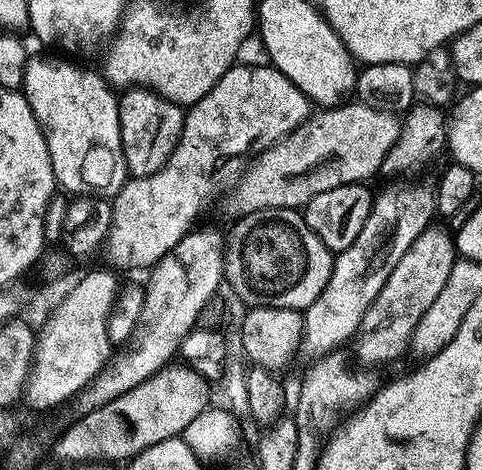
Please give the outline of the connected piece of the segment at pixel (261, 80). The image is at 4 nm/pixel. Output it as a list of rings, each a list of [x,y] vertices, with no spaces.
[[[242,62],[234,63],[232,68],[227,70],[227,74],[223,74],[223,78],[219,78],[219,82],[215,82],[215,86],[211,86],[211,90],[207,94],[203,94],[203,98],[199,98],[199,102],[195,102],[188,111],[185,112],[185,125],[181,131],[179,142],[175,146],[175,150],[171,154],[171,158],[167,158],[165,168],[159,170],[150,176],[135,176],[126,179],[125,184],[119,189],[116,196],[112,197],[111,203],[113,206],[113,217],[111,218],[111,226],[109,233],[105,236],[103,243],[103,251],[105,256],[114,264],[112,267],[117,268],[145,268],[144,270],[152,269],[154,264],[158,264],[163,257],[169,253],[175,246],[175,242],[179,242],[183,237],[191,231],[192,224],[197,214],[200,212],[201,207],[208,202],[212,196],[213,191],[217,188],[217,171],[224,166],[229,160],[229,168],[234,174],[240,173],[246,167],[247,160],[243,157],[256,146],[261,143],[262,149],[269,148],[271,145],[277,143],[278,140],[283,139],[289,132],[294,132],[296,128],[305,120],[309,119],[311,115],[311,102],[307,97],[300,92],[289,79],[281,73],[278,68],[272,66],[264,66],[265,68],[256,68],[253,64],[241,64]]]

